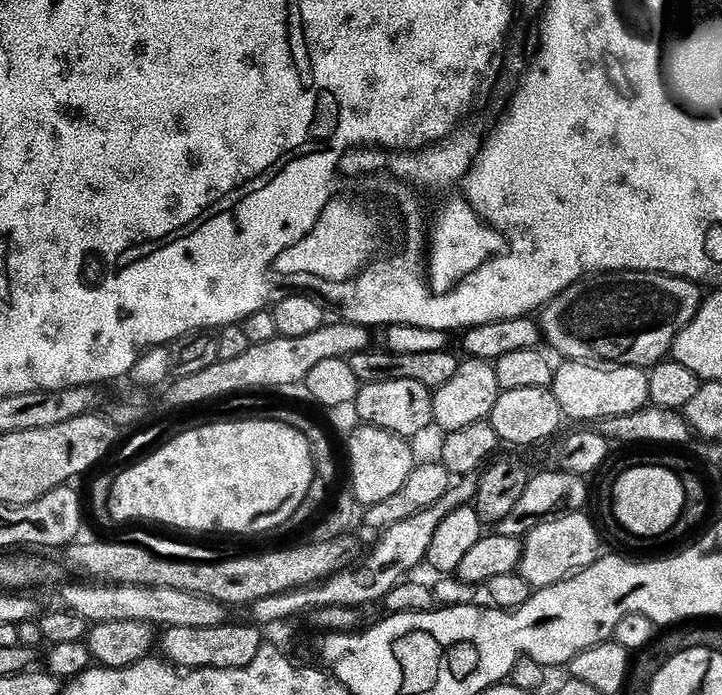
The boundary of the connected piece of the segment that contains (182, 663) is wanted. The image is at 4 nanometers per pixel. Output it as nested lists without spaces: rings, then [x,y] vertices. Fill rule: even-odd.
[[[229,622],[222,626],[178,626],[177,628],[167,629],[162,636],[162,644],[164,640],[163,655],[167,657],[171,663],[175,664],[181,670],[191,670],[193,668],[217,668],[218,670],[238,670],[250,666],[250,662],[254,662],[254,658],[258,658],[258,650],[265,647],[266,640],[260,632],[259,627],[253,626],[251,623],[235,624]]]

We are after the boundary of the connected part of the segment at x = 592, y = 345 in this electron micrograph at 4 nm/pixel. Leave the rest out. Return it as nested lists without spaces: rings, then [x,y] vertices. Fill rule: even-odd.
[[[610,272],[597,275],[595,278],[585,278],[578,284],[566,289],[555,299],[545,304],[538,316],[538,323],[543,329],[543,339],[558,355],[564,356],[568,362],[607,362],[609,365],[629,364],[631,368],[651,369],[652,365],[660,363],[671,353],[672,343],[676,335],[695,318],[697,310],[702,303],[701,285],[693,284],[691,280],[680,280],[677,276],[663,276],[657,272]]]

